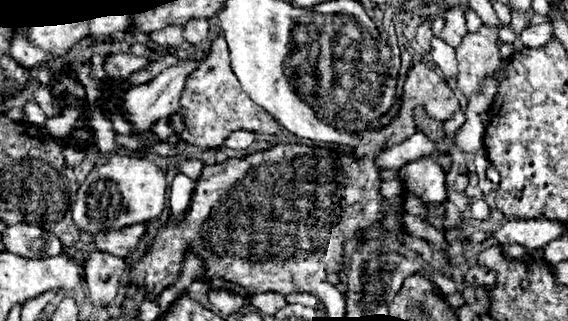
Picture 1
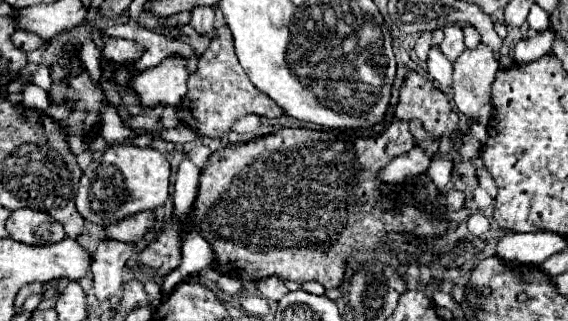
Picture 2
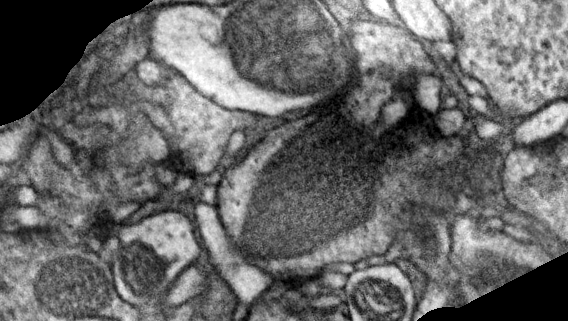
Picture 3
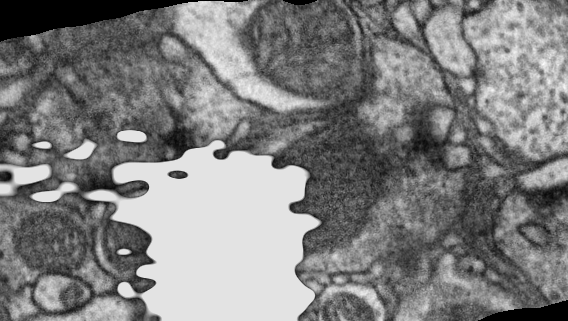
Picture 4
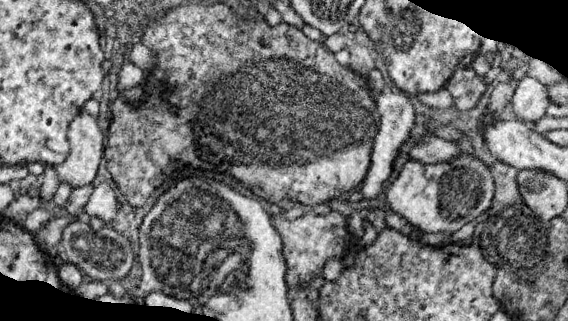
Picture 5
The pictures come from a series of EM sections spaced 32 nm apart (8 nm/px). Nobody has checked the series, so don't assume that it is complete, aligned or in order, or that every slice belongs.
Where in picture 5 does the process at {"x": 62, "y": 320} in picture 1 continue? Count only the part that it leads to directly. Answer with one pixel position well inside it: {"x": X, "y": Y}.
{"x": 530, "y": 101}

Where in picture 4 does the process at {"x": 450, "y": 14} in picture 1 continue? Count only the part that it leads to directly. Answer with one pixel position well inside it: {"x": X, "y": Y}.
{"x": 420, "y": 1}

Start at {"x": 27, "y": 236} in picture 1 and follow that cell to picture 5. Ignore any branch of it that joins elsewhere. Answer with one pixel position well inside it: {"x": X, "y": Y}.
{"x": 544, "y": 192}

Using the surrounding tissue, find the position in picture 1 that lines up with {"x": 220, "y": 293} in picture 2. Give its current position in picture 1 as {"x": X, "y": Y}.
{"x": 216, "y": 307}

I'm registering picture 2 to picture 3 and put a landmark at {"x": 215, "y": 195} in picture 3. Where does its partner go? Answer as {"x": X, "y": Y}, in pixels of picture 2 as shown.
{"x": 207, "y": 160}

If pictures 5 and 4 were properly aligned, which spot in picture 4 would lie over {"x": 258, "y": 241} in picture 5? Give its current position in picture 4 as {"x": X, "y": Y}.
{"x": 255, "y": 81}

